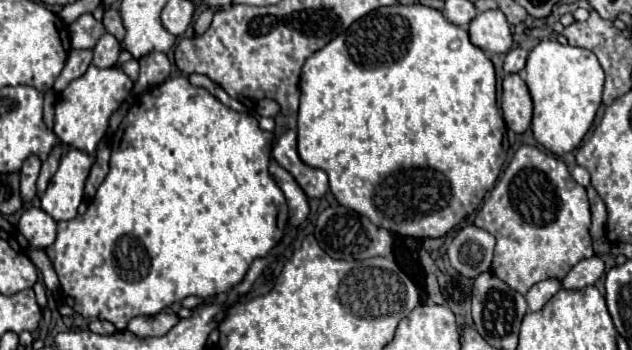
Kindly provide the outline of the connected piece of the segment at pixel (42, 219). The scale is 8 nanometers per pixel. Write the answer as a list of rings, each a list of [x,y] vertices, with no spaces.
[[[27,207],[17,223],[19,231],[25,235],[25,239],[31,243],[35,249],[49,247],[57,235],[57,225],[51,215],[47,215],[39,207]]]

